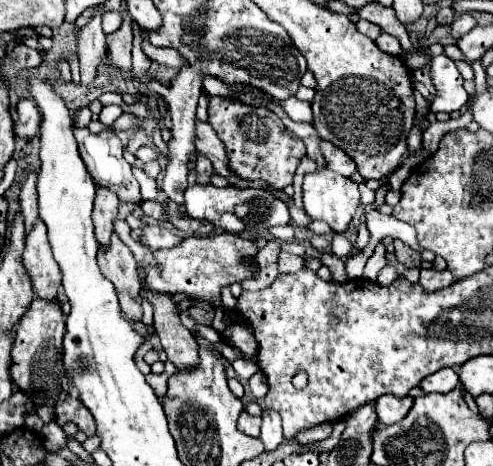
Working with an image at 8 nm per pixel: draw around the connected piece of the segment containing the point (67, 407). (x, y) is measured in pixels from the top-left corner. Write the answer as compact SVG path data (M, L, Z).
M68 395L64 403L56 405L56 421L60 425L64 425L66 421L74 421L86 435L96 433L96 425L92 423L90 411L80 403L80 399L76 399L72 395Z

